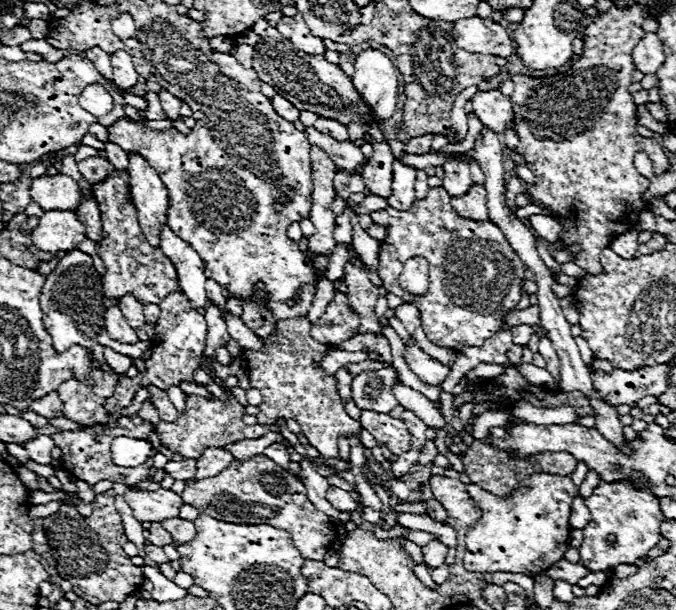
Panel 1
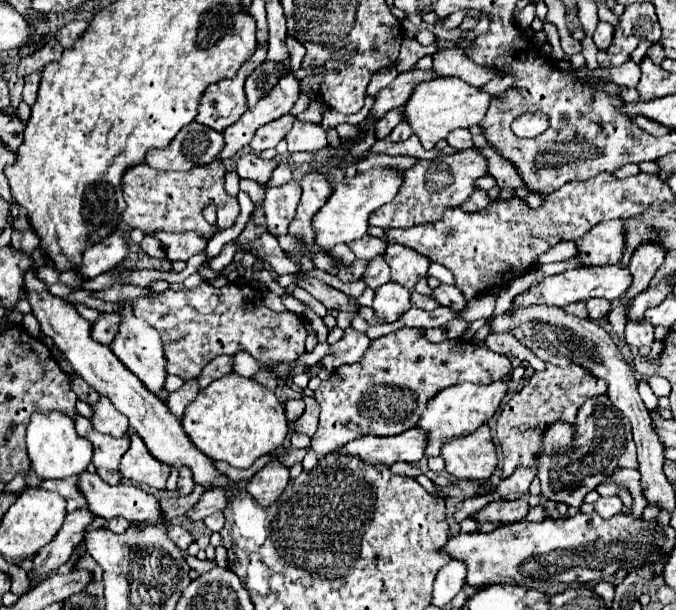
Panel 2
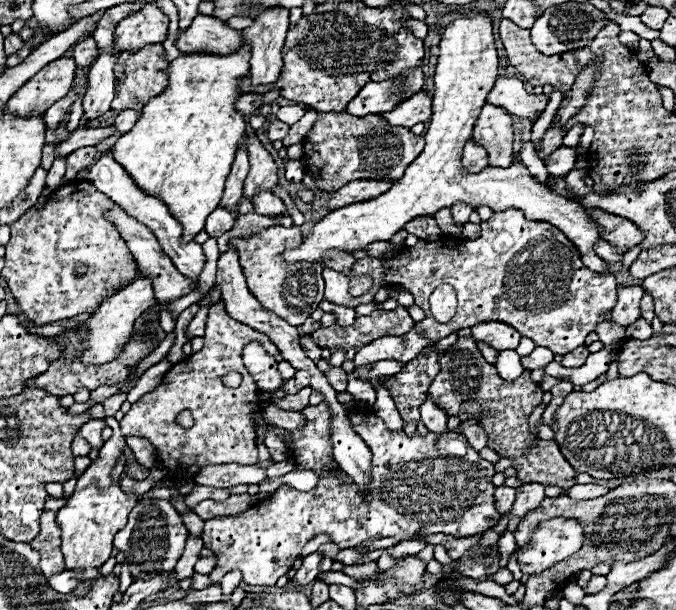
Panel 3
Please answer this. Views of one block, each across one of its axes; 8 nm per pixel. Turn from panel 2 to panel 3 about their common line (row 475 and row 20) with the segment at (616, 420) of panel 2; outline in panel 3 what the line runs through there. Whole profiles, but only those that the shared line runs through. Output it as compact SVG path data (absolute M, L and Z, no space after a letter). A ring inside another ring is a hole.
M568 2L562 4L560 8L550 8L544 12L532 26L532 42L538 48L538 52L544 52L546 56L560 54L560 52L570 52L588 46L596 34L608 24L610 20L602 10L588 2Z

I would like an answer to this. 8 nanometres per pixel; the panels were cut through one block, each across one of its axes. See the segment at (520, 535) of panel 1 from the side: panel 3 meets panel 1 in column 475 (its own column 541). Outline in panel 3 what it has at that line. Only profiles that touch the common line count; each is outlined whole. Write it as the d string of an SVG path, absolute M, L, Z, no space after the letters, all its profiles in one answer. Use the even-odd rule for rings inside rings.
M522 484L518 490L518 498L510 510L510 530L516 530L518 522L522 520L522 516L526 512L530 512L530 508L538 508L540 500L544 498L544 486L542 484ZM564 518L548 520L540 528L536 528L536 532L532 534L532 540L524 548L518 548L518 564L524 574L544 572L544 570L552 568L554 564L566 560L568 556L576 554L580 550L582 538L584 538L582 528L580 528L580 524L576 524L576 520L564 520Z

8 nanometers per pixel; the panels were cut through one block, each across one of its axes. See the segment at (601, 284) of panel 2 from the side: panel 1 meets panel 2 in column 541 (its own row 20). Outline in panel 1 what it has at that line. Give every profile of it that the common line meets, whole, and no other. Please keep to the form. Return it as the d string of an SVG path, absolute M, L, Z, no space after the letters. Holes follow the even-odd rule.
M300 14L292 16L292 18L282 18L276 26L276 30L280 34L284 34L298 50L306 52L306 54L324 54L324 42L318 36L312 36L304 18Z

